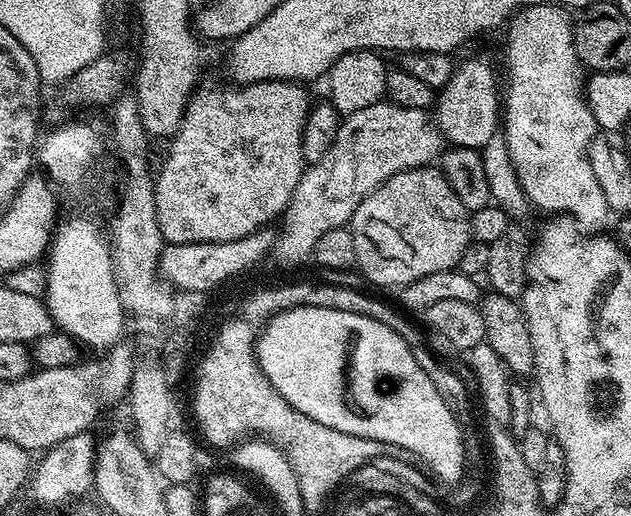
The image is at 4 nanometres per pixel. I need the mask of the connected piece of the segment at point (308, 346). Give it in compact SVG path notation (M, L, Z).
M292 308L286 312L277 312L269 319L269 323L262 328L260 336L257 337L255 345L257 365L261 367L263 374L271 382L271 386L275 386L278 394L283 398L287 398L287 402L291 402L291 406L295 406L295 410L307 414L307 418L315 418L315 422L319 422L331 430L358 435L359 438L375 439L377 442L389 443L391 446L401 447L403 450L410 451L411 454L417 456L418 461L425 468L426 466L429 467L428 471L433 476L438 473L447 478L457 476L457 472L461 472L461 440L457 440L457 428L453 428L453 419L449 417L449 412L445 413L443 406L439 406L436 384L423 372L423 367L419 366L419 362L415 362L415 354L412 347L395 332L393 326L385 326L373 318L363 316L313 314L310 315L313 317L308 320L307 317L301 315L305 314L299 308Z

